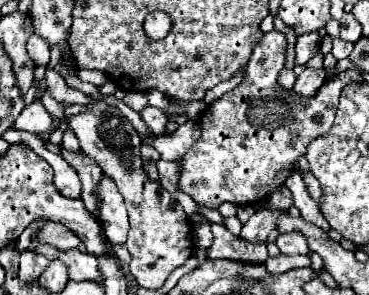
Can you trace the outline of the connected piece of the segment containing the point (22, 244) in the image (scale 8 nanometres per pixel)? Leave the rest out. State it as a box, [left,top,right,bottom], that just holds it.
[16,220,44,252]

